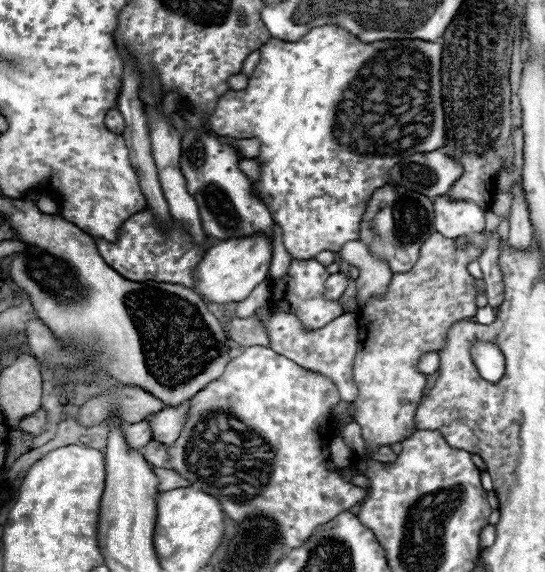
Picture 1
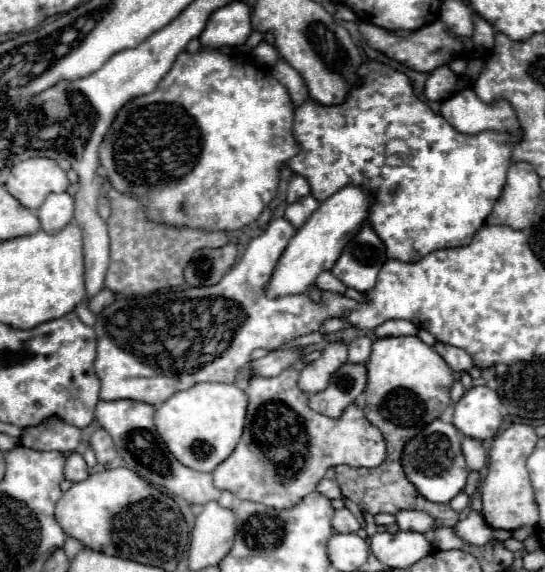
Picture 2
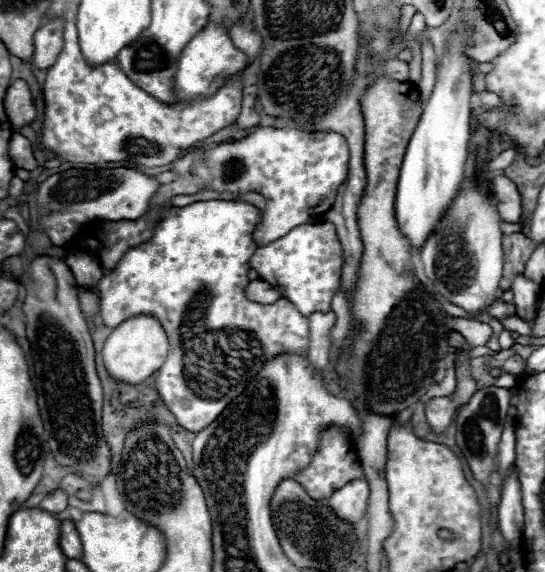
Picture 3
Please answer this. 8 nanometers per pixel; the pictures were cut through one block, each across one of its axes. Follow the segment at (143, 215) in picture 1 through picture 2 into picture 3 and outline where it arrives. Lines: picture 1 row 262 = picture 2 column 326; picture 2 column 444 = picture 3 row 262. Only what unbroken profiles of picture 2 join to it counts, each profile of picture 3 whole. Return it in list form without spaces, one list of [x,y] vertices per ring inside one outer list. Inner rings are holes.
[[[204,200],[204,202],[194,202],[194,204],[188,204],[188,206],[182,206],[182,208],[170,208],[170,210],[166,212],[166,216],[162,218],[162,222],[156,226],[156,232],[154,232],[154,236],[150,238],[150,242],[144,242],[144,244],[140,244],[138,248],[128,250],[128,252],[124,254],[124,258],[120,260],[120,264],[118,264],[114,270],[106,272],[106,274],[102,276],[102,280],[98,282],[98,290],[100,290],[100,316],[102,316],[102,320],[104,320],[106,326],[110,326],[110,328],[114,330],[114,328],[120,326],[124,320],[128,320],[128,318],[132,318],[132,316],[136,316],[136,314],[150,314],[150,316],[156,316],[156,318],[160,320],[160,324],[164,326],[164,332],[168,334],[168,344],[170,344],[170,348],[168,348],[168,358],[166,358],[164,366],[162,366],[162,368],[158,370],[158,374],[156,374],[156,390],[158,390],[160,400],[164,402],[164,406],[174,414],[176,422],[178,422],[180,426],[184,426],[188,432],[194,432],[194,434],[200,432],[200,430],[204,430],[210,422],[214,422],[214,420],[220,416],[220,412],[222,412],[234,398],[238,398],[238,396],[246,390],[248,382],[262,370],[264,362],[272,360],[276,354],[300,354],[300,356],[306,356],[306,352],[308,352],[308,342],[310,342],[308,318],[302,316],[302,314],[296,310],[296,306],[294,306],[292,302],[284,300],[284,304],[260,306],[260,304],[256,304],[256,302],[250,302],[250,300],[244,296],[244,288],[248,286],[248,276],[246,276],[246,274],[248,274],[248,270],[250,270],[248,260],[250,260],[250,256],[252,256],[254,250],[256,250],[256,244],[254,244],[254,240],[252,240],[252,232],[254,232],[254,228],[256,228],[258,220],[260,220],[260,210],[258,210],[256,206],[252,206],[252,204],[248,204],[248,202]],[[242,302],[244,302],[244,312],[236,312],[236,310],[242,306]],[[214,344],[216,344],[220,350],[232,350],[232,352],[210,352],[210,348],[212,348]]]

